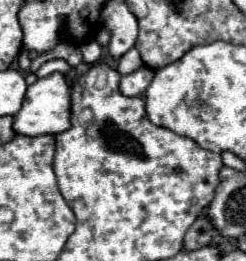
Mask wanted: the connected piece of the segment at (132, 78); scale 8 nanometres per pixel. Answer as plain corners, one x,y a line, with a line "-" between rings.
142,65
140,69
136,69
134,73
128,73
122,77
120,81
120,93
126,97
142,97
146,87
150,85
154,77
154,71
146,65

